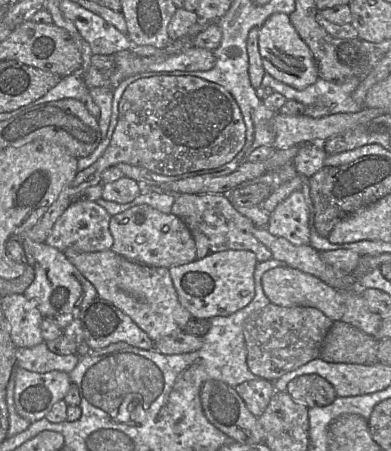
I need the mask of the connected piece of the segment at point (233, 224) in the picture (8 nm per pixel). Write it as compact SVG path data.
M224 194L176 195L171 213L179 217L190 230L196 245L197 259L226 250L250 250L255 253L258 262L272 258L271 251L254 236L257 228L255 224L239 213Z

